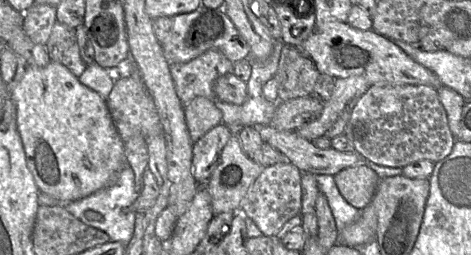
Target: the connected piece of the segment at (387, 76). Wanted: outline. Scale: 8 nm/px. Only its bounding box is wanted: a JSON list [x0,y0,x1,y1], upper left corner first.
[300,19,442,89]

